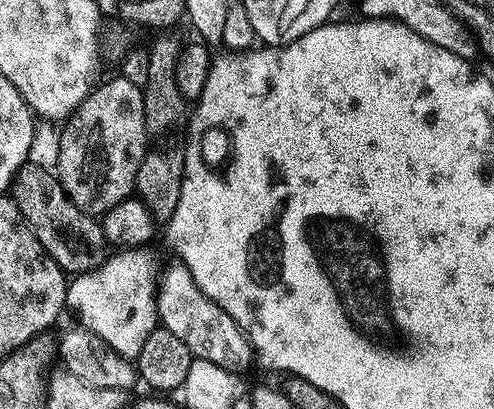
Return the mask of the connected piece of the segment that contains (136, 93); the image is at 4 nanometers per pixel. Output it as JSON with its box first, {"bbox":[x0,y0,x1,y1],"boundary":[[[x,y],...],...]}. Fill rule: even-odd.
{"bbox":[57,74,149,218],"boundary":[[[122,74],[116,75],[116,80],[109,80],[97,88],[88,91],[87,97],[66,117],[62,125],[64,128],[59,136],[57,175],[59,185],[63,187],[73,206],[77,206],[77,210],[81,210],[87,216],[101,218],[109,210],[113,210],[117,202],[128,199],[135,192],[137,170],[149,151],[149,137],[145,126],[143,89],[126,80]]]}

